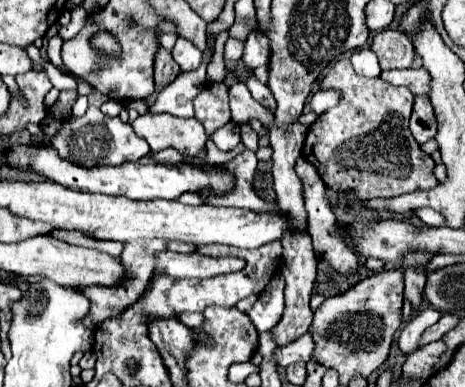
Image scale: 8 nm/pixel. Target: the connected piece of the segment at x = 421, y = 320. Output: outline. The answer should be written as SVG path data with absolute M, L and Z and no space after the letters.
M428 308L428 310L422 310L420 314L416 314L416 316L404 326L404 330L402 330L402 334L400 334L400 340L398 340L400 350L402 350L404 354L410 354L410 352L418 350L418 346L420 346L420 334L424 334L426 328L430 328L432 324L436 324L436 322L440 320L440 316L442 316L442 314L440 314L438 310L434 310L434 308Z

